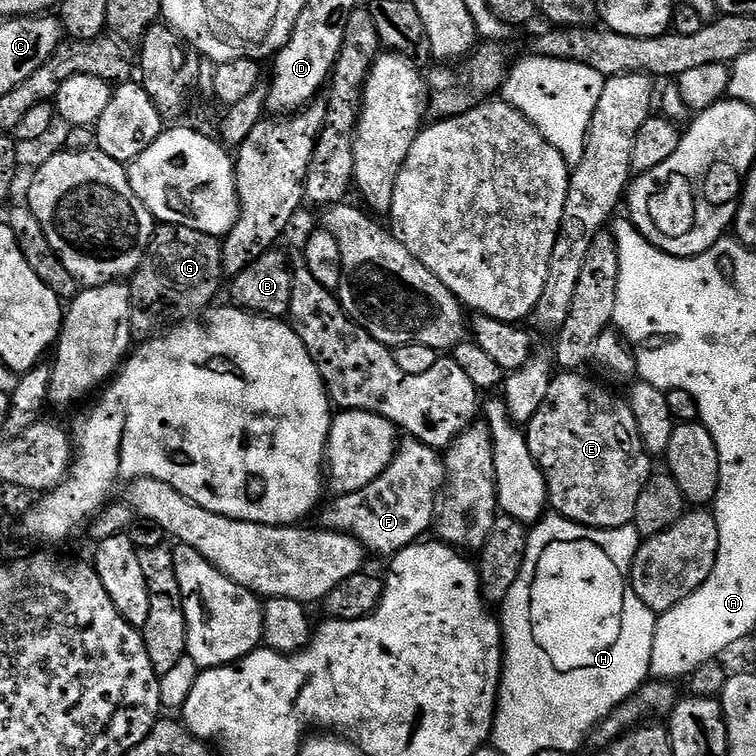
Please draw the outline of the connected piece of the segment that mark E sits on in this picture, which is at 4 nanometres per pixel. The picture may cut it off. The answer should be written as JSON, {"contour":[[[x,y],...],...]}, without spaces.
{"contour":[[[564,370],[553,375],[542,406],[538,406],[536,415],[527,421],[528,449],[544,475],[548,503],[555,515],[565,516],[567,520],[585,524],[588,528],[621,528],[631,525],[634,510],[638,510],[638,497],[646,482],[654,475],[653,457],[644,448],[638,434],[638,422],[627,399],[623,395],[615,396],[611,387],[603,383],[595,384],[580,375],[584,374],[576,370]]]}

